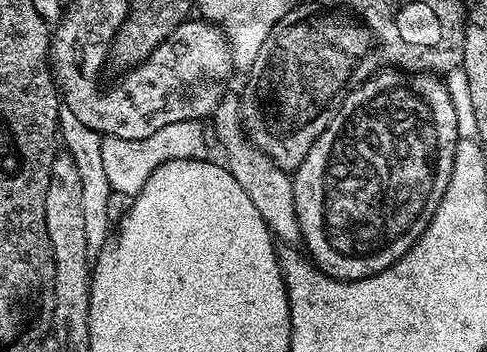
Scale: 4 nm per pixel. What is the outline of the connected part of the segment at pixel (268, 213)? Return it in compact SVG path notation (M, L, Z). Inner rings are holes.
M221 100L214 110L215 117L216 137L224 144L224 153L228 156L226 168L232 172L234 179L238 179L238 184L244 188L246 195L250 195L254 207L258 207L258 215L262 215L273 234L281 242L299 242L300 224L296 218L293 178L285 170L279 169L258 146L245 137L244 127L240 123L240 107L235 100Z

